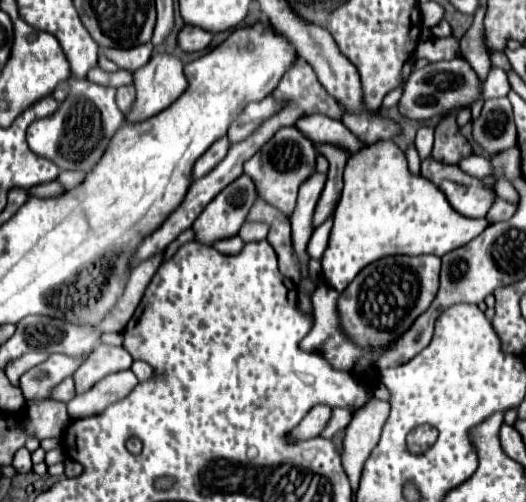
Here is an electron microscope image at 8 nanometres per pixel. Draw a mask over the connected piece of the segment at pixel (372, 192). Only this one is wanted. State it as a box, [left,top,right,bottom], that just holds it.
[321,139,489,293]

